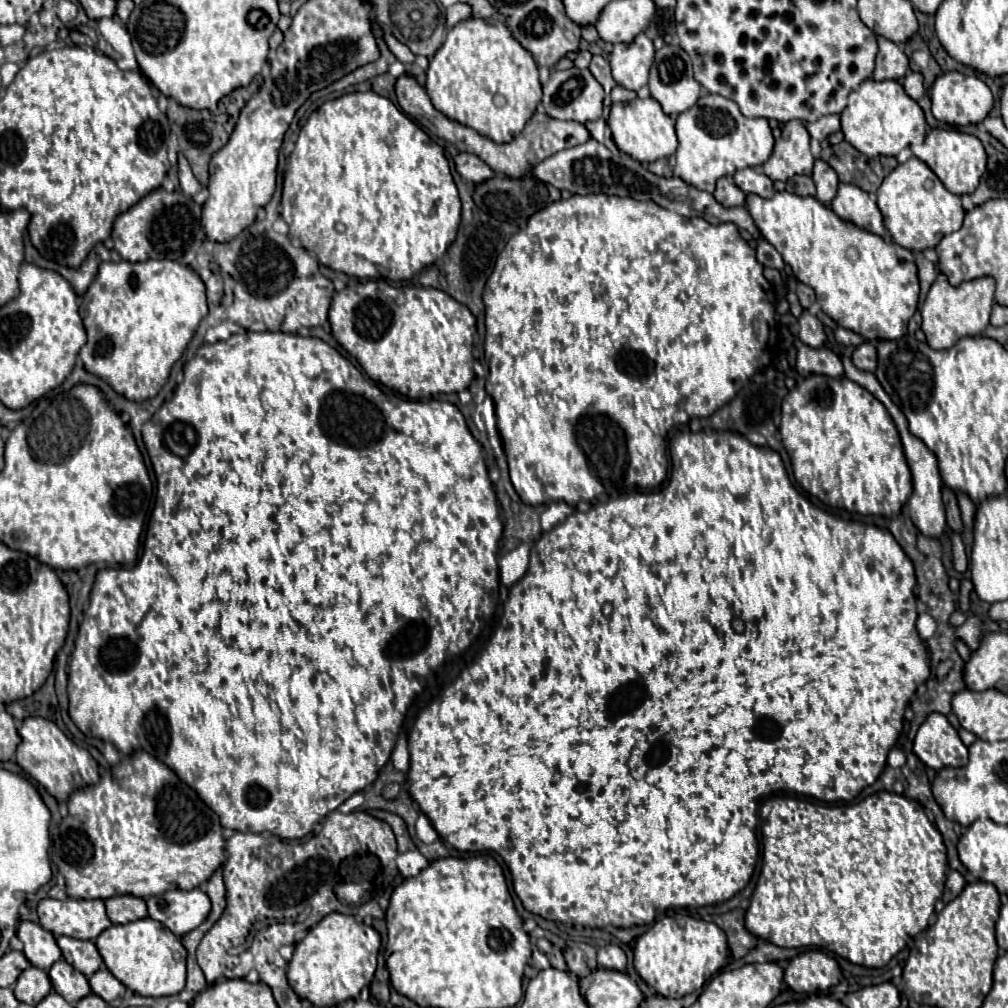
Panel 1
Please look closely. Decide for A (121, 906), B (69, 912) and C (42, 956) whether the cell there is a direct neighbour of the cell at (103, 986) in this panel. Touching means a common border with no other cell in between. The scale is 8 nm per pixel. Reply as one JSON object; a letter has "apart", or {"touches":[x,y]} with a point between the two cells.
{"A":"apart","B":"apart","C":"apart"}

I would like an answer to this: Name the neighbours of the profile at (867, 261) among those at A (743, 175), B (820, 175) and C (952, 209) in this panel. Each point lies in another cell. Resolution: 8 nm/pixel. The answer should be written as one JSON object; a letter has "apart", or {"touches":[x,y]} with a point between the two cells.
{"A":{"touches":[761,196]},"B":{"touches":[822,202]},"C":{"touches":[901,246]}}

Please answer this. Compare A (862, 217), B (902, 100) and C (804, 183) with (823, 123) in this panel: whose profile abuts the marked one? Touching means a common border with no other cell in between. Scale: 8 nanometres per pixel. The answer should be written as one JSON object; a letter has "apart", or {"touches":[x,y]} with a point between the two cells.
{"A":"apart","B":{"touches":[840,121]},"C":"apart"}

